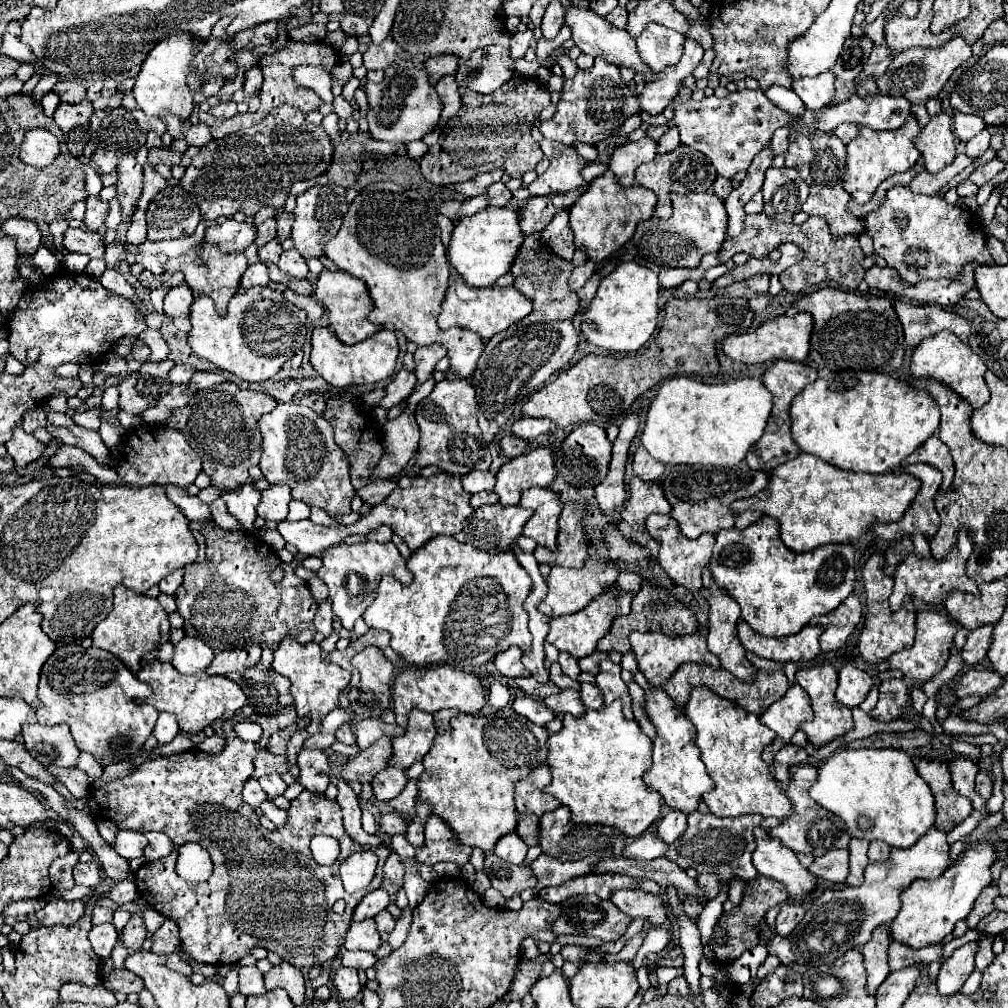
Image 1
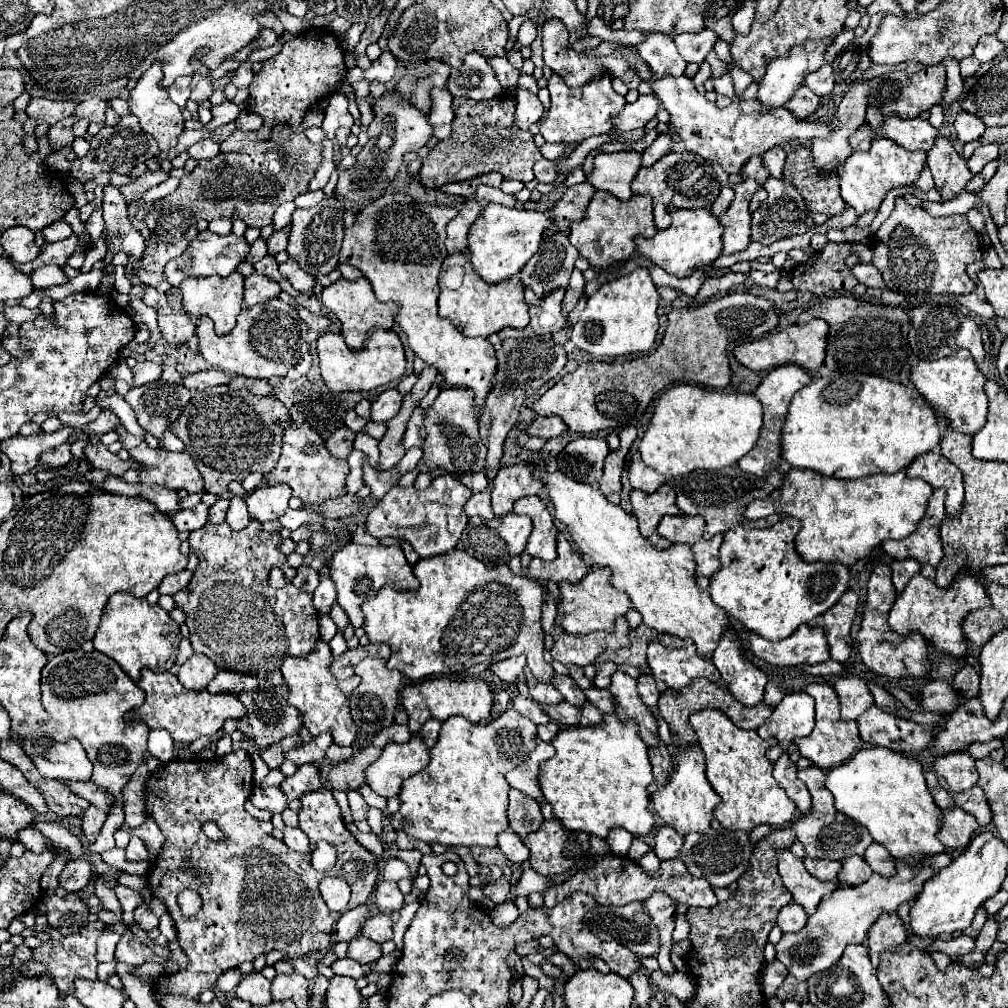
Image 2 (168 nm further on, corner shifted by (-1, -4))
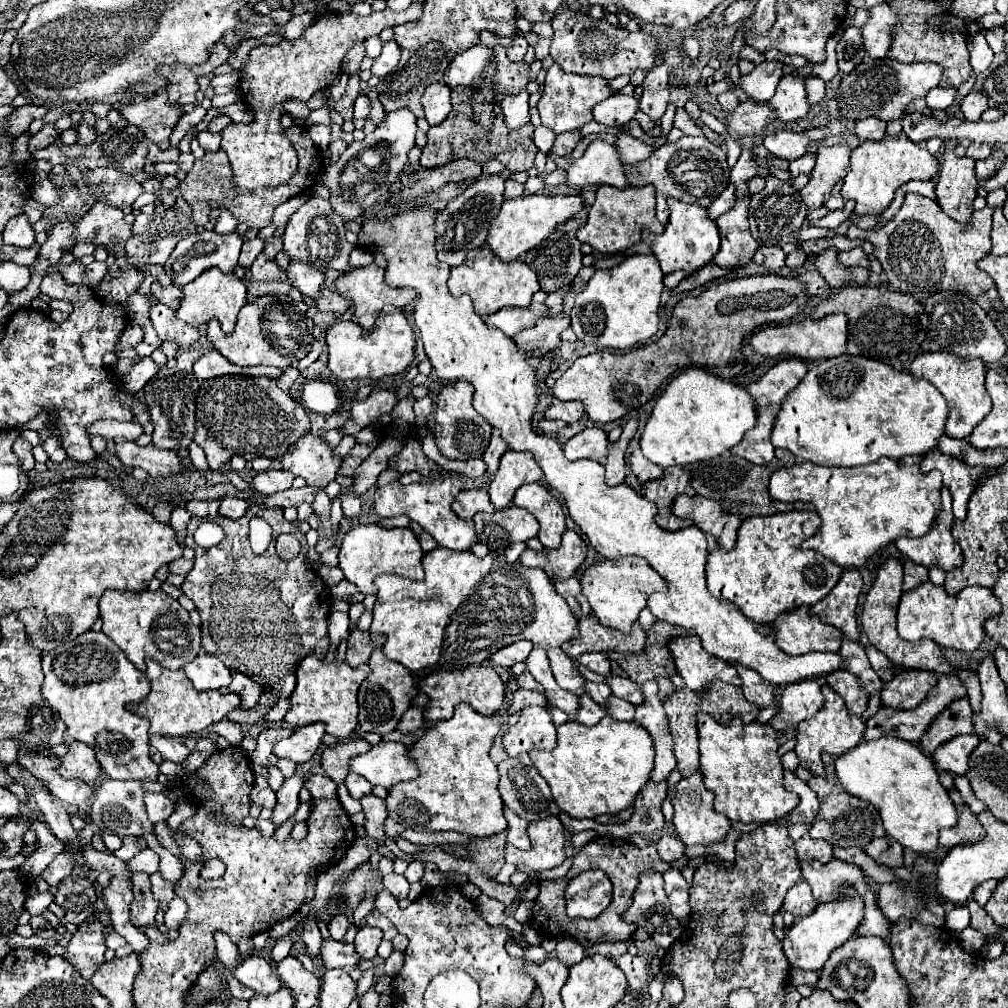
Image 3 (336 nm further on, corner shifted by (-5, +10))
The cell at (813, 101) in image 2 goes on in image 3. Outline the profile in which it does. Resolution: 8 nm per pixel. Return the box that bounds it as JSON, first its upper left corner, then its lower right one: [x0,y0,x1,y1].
[768,75,810,121]

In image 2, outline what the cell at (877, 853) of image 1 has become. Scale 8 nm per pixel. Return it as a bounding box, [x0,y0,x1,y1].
[864,843,894,877]

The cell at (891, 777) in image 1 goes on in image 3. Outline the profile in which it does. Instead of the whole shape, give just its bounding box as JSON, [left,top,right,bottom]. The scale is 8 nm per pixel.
[836,737,958,853]

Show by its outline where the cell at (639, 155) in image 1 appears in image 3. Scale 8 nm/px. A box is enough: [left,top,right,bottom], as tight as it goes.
[564,139,626,189]

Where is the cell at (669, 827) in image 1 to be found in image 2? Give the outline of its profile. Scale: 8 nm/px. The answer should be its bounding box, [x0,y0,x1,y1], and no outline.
[654,825,682,859]

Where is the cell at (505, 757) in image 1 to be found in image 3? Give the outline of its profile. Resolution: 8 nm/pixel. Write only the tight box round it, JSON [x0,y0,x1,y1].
[384,689,546,837]

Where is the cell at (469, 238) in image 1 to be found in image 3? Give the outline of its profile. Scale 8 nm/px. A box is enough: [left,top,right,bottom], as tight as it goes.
[486,195,584,261]

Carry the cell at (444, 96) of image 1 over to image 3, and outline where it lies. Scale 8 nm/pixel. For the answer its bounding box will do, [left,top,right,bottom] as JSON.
[420,83,452,127]

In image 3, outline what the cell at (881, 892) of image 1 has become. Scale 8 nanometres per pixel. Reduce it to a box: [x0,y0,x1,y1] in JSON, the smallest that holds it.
[782,893,864,971]

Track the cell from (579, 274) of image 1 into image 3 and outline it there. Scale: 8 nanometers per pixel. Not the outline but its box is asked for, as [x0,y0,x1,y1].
[546,287,570,315]

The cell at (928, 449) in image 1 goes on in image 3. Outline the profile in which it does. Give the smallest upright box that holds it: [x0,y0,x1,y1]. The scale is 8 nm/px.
[920,449,998,521]

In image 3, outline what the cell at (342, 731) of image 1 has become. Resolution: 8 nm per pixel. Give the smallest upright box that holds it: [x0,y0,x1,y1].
[284,655,370,739]

